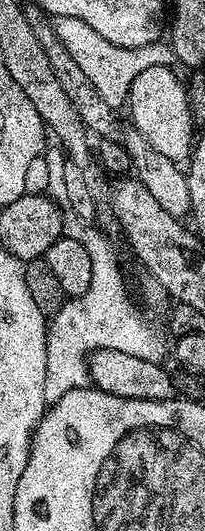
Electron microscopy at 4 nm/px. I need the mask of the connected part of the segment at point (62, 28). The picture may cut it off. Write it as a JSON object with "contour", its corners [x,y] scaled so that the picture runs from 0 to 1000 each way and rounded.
{"contour":[[[278,30],[263,43],[283,72],[302,72],[302,87],[322,87],[327,98],[361,109],[361,117],[380,117],[380,124],[420,139],[420,147],[439,147],[439,154],[459,154],[459,162],[478,169],[478,177],[498,177],[517,200],[537,200],[551,207],[600,205],[620,198],[634,162],[654,154],[654,147],[673,147],[673,139],[693,139],[693,132],[712,132],[727,124],[790,124],[795,121],[839,124],[863,119],[859,104],[800,79],[717,83],[688,90],[600,90],[556,87],[556,79],[517,79],[517,72],[498,72],[498,64],[478,64],[478,56],[420,49],[420,41],[400,41],[400,34]]]}

